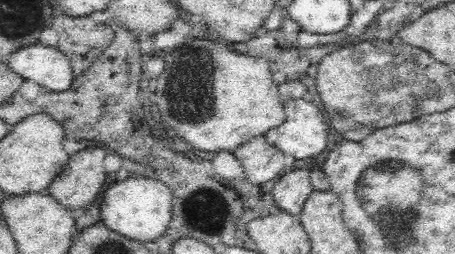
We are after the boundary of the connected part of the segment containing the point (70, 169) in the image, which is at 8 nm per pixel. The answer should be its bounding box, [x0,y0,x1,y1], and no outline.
[47,147,107,211]

